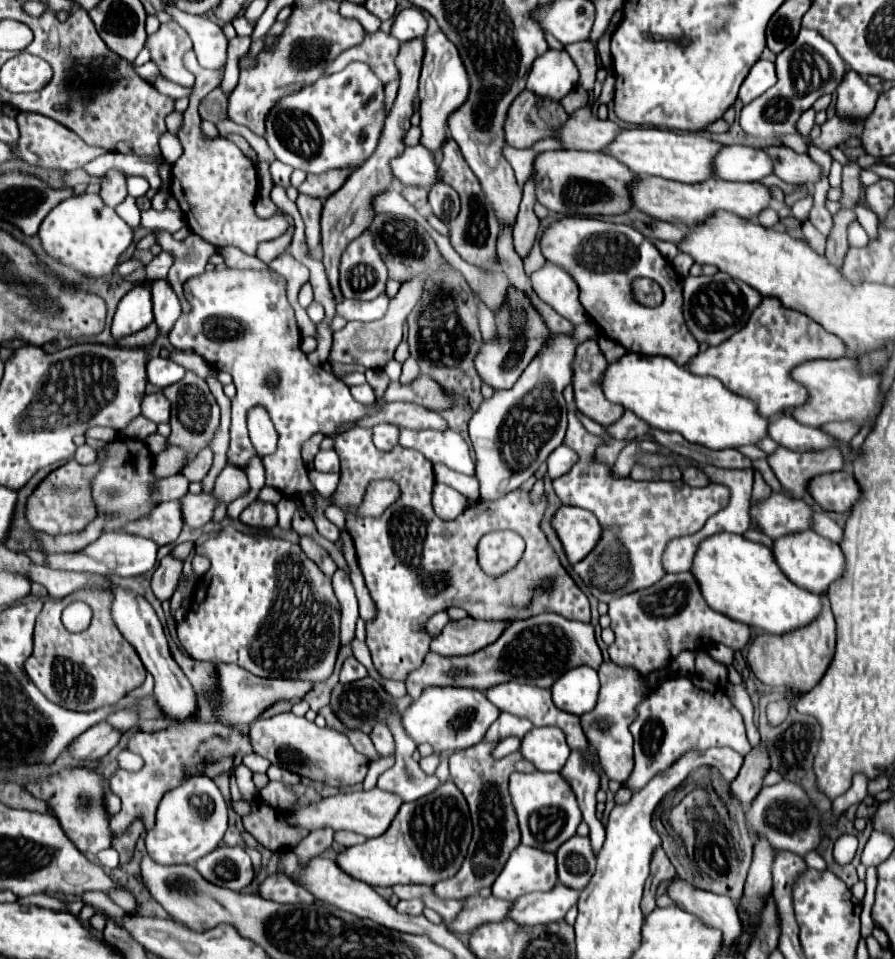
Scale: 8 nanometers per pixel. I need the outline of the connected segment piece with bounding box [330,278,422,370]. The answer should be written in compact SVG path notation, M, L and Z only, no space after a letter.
M414 278L408 284L402 284L400 292L390 300L390 308L382 320L374 322L348 322L342 330L332 334L332 350L330 350L330 360L344 362L344 364L362 364L372 370L384 368L388 360L394 358L394 350L398 348L402 334L404 334L404 322L416 302L422 296L422 278Z

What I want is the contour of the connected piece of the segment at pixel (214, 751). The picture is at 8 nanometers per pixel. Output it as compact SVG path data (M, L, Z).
M198 722L198 724L172 724L160 732L138 732L128 740L128 750L140 754L144 758L144 768L140 772L126 772L116 770L110 776L110 788L122 800L122 810L112 818L110 828L114 836L120 836L134 818L142 818L146 830L154 826L156 806L162 796L182 784L192 774L202 774L208 762L220 758L224 754L250 754L250 738L248 734L240 734L230 730L228 726L214 724L214 722Z

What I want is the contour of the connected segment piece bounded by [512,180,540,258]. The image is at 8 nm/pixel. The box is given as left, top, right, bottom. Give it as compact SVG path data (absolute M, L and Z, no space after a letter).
M534 180L524 184L524 196L522 196L522 204L520 204L520 212L512 230L512 238L514 238L514 250L518 252L520 258L526 258L534 246L536 234L538 234L538 218L534 214Z

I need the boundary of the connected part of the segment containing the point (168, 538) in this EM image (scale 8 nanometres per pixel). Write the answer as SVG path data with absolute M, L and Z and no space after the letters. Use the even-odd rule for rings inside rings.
M172 500L154 506L154 512L150 512L150 520L134 520L134 524L126 528L126 534L150 538L158 546L164 546L176 542L182 526L184 522L180 514L180 502Z

